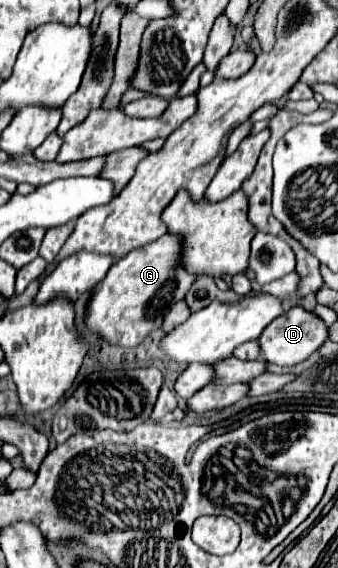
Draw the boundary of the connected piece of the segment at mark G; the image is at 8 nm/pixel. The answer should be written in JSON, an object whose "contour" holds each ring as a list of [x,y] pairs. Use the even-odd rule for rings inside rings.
{"contour":[[[164,234],[162,238],[128,252],[122,260],[116,260],[106,278],[96,284],[88,310],[86,326],[98,332],[104,340],[116,346],[138,346],[152,330],[158,330],[166,312],[186,296],[196,276],[186,272],[180,262],[182,236]]]}

